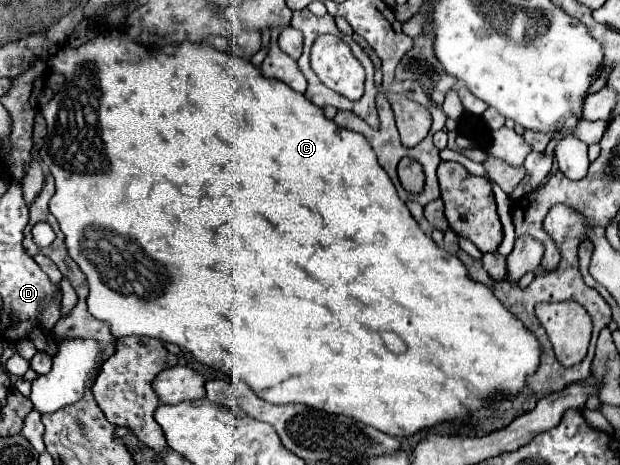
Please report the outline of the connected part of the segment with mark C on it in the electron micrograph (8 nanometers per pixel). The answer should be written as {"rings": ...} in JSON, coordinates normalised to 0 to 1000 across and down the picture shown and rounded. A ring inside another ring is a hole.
{"rings":[[[182,58],[169,71],[163,71],[160,80],[134,92],[131,101],[124,105],[111,105],[111,101],[98,101],[82,127],[79,127],[79,148],[82,153],[92,153],[92,157],[102,157],[105,161],[105,183],[98,196],[92,196],[85,204],[85,213],[79,213],[73,226],[63,230],[63,243],[69,247],[73,265],[76,265],[76,290],[73,290],[73,308],[63,325],[63,338],[69,346],[69,355],[76,359],[76,368],[89,381],[89,419],[79,437],[79,454],[92,467],[95,475],[95,488],[98,497],[105,501],[105,527],[108,527],[108,540],[115,548],[115,557],[127,570],[127,578],[137,587],[140,596],[140,609],[144,609],[144,639],[140,639],[140,660],[144,660],[144,673],[153,682],[153,686],[163,686],[163,690],[173,690],[179,695],[179,720],[182,720],[182,742],[192,738],[192,729],[198,725],[211,725],[211,720],[237,720],[237,725],[250,725],[250,729],[263,729],[269,738],[282,738],[289,742],[295,755],[305,755],[321,781],[334,785],[334,789],[344,789],[344,794],[353,794],[366,806],[376,806],[379,802],[379,789],[385,789],[385,811],[431,867],[489,867],[489,871],[498,871],[498,875],[508,875],[508,880],[521,880],[527,888],[540,888],[540,892],[556,892],[556,897],[566,897],[573,905],[582,905],[582,910],[592,910],[618,931],[627,931],[627,935],[637,935],[637,940],[660,940],[685,918],[695,918],[695,914],[705,914],[711,905],[721,905],[721,901],[734,901],[734,897],[747,897],[753,888],[760,888],[766,875],[776,875],[779,871],[779,858],[792,854],[795,845],[815,845],[815,849],[827,849],[834,837],[844,832],[847,824],[847,811],[856,806],[856,798],[863,798],[863,789],[869,785],[869,763],[873,763],[873,746],[869,746],[869,733],[863,729],[863,720],[856,720],[856,712],[850,712],[837,686],[831,686],[802,643],[798,634],[792,634],[792,626],[766,604],[760,604],[753,596],[753,578],[747,574],[747,566],[734,553],[734,561],[727,561],[727,548],[711,540],[695,510],[689,510],[673,475],[663,467],[656,441],[640,424],[640,411],[627,385],[627,376],[618,368],[618,359],[611,359],[608,342],[605,342],[605,329],[598,325],[598,312],[592,308],[592,299],[573,282],[563,282],[563,277],[553,277],[553,273],[544,273],[537,260],[531,260],[521,243],[518,230],[508,230],[502,217],[492,213],[492,204],[473,196],[469,187],[463,187],[456,174],[447,174],[447,170],[431,170],[421,161],[421,153],[382,123],[382,118],[373,118],[373,114],[360,114],[360,110],[350,110],[344,105],[340,97],[334,92],[289,92],[289,97],[266,97],[266,101],[256,101],[256,105],[237,105],[234,97],[227,92],[218,92],[218,88],[208,88],[205,71],[195,62],[195,58]],[[608,712],[637,712],[656,742],[656,755],[653,763],[634,763],[631,755],[621,751],[615,725],[608,720]]]}

